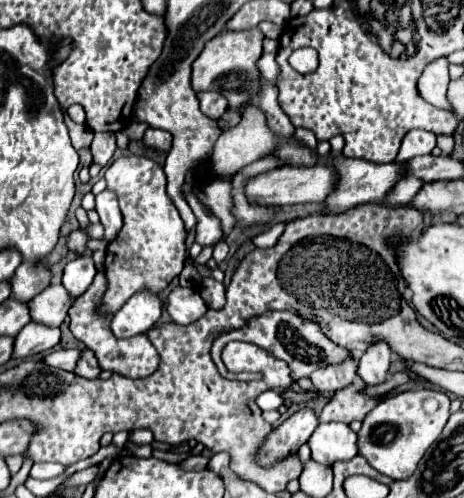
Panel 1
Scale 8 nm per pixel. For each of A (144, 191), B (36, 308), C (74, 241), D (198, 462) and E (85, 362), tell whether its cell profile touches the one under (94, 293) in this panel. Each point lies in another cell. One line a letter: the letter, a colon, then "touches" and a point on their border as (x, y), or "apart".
A: touches (103, 295)
B: touches (71, 306)
C: apart
D: apart
E: touches (96, 358)

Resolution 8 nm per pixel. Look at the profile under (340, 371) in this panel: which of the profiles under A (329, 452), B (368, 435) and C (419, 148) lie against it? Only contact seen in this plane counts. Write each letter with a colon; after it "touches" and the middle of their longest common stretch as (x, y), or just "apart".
A: apart
B: apart
C: apart

